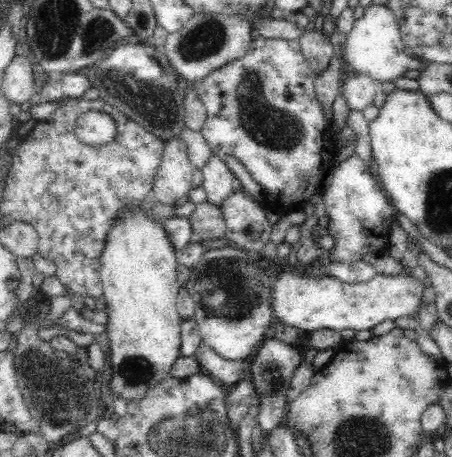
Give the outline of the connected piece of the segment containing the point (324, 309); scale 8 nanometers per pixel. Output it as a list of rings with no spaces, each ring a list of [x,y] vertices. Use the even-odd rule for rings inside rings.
[[[285,262],[284,269],[277,275],[276,285],[273,287],[274,302],[272,308],[274,308],[274,315],[278,317],[280,322],[304,329],[306,332],[324,328],[339,332],[346,328],[362,331],[363,329],[372,329],[382,321],[394,321],[400,317],[416,317],[423,302],[424,287],[427,285],[420,279],[416,276],[408,276],[408,274],[376,274],[370,281],[361,284],[346,284],[334,277],[296,275],[292,272],[292,267]]]

